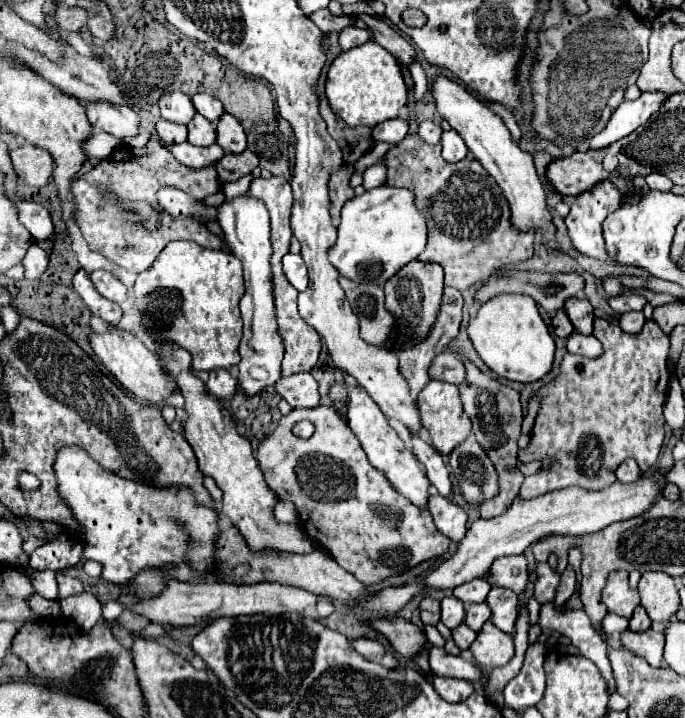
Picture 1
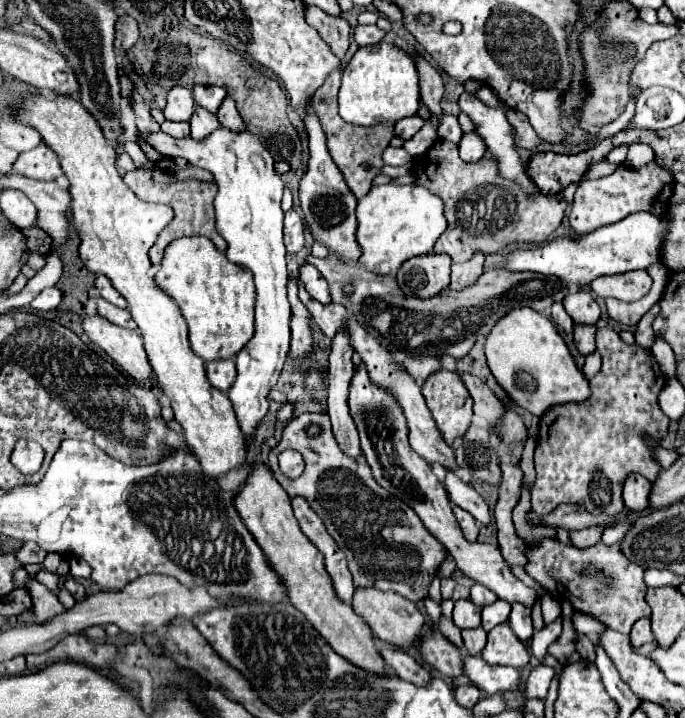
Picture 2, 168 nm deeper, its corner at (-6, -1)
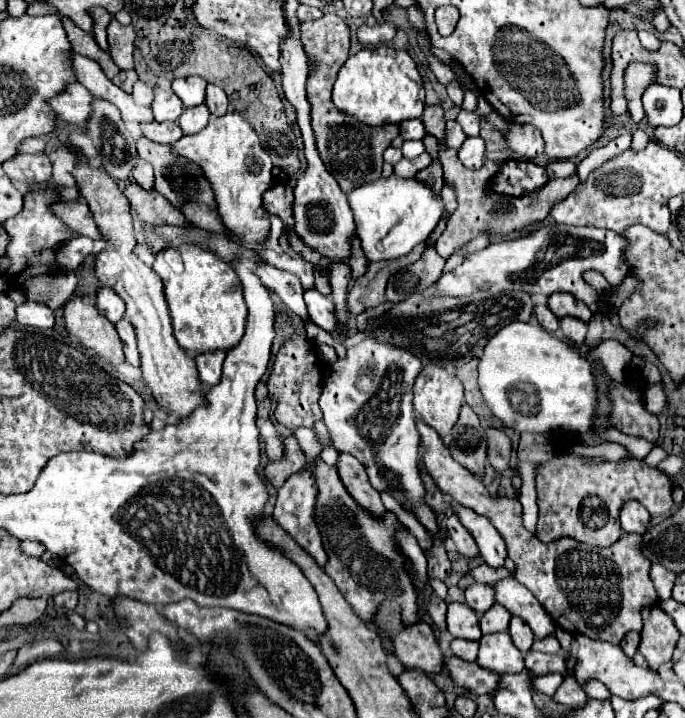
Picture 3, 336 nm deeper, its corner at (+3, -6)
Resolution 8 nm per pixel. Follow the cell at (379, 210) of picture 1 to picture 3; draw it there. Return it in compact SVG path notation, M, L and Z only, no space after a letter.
M379 177L375 183L365 183L347 193L347 201L355 215L357 235L369 261L397 259L407 255L417 243L425 241L443 217L443 199L415 177Z

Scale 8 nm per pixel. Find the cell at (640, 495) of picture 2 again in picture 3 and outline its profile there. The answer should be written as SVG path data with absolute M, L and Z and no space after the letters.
M629 501L627 507L621 509L621 515L619 515L619 521L621 521L621 529L625 533L639 533L643 535L649 527L649 521L651 521L651 515L645 507L641 507L641 503L637 501Z

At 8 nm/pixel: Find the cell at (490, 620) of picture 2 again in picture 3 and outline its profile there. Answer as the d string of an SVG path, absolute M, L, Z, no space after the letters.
M495 603L487 613L481 615L481 631L483 631L483 635L495 633L495 631L507 631L511 617L513 615L503 605Z

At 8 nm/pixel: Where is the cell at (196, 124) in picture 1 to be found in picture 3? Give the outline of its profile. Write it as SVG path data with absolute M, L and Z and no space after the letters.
M201 103L199 107L183 111L183 115L179 117L179 127L183 129L185 135L193 135L201 131L207 125L207 121L209 121L209 111L207 111L207 105Z

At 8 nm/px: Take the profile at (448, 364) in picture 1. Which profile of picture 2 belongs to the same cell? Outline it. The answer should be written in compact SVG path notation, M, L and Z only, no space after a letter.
M462 372L460 378L462 378L462 382L466 384L472 400L474 400L474 404L476 404L474 414L486 418L490 426L500 424L500 418L502 418L504 408L502 408L502 402L496 398L496 394L488 388L488 384L486 384L484 380L480 380L478 376L470 374L470 372Z

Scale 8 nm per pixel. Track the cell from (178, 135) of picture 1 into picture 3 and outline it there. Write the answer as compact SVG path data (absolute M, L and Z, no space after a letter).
M151 121L151 123L145 123L141 125L141 133L155 141L155 143L175 143L179 137L183 137L183 131L177 123L173 121L163 121L163 123L157 123L157 121Z

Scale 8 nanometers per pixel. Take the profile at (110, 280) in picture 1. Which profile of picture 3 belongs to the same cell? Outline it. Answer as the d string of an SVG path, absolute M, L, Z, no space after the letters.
M101 287L97 291L97 309L111 323L117 323L125 315L125 303L123 303L123 299L113 289L107 289L107 287Z

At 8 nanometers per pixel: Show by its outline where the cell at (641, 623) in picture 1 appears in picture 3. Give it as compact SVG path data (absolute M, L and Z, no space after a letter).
M635 631L627 633L627 635L623 637L623 643L621 643L621 649L625 651L625 655L627 655L627 657L633 657L635 651L637 651L637 647L639 647L639 633L635 633Z

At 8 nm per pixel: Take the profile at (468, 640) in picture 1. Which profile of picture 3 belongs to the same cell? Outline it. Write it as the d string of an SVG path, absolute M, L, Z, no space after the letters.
M453 639L451 641L453 655L463 659L463 661L475 661L477 659L477 649L479 649L477 641L465 641L465 639Z

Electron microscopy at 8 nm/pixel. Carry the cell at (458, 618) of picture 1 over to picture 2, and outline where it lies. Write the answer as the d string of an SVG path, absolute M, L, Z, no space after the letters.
M458 600L454 604L454 624L458 628L476 628L480 626L480 606L470 600Z

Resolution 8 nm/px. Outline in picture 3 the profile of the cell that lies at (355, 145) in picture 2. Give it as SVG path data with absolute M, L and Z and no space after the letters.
M323 15L317 21L305 21L301 25L301 41L309 55L309 79L307 79L307 101L311 103L311 127L315 133L315 145L327 171L337 179L339 187L347 193L355 187L371 183L381 177L383 151L399 135L399 125L367 127L353 115L343 115L331 101L331 89L337 79L339 67L349 57L349 27L337 15Z

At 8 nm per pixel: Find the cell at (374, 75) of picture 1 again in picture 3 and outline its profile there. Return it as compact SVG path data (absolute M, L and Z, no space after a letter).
M365 47L359 53L351 55L333 85L333 103L347 115L355 115L359 121L367 125L385 125L385 123L401 123L403 139L423 139L425 125L421 119L425 109L425 89L423 79L417 71L415 61L407 51L397 51L393 47Z

